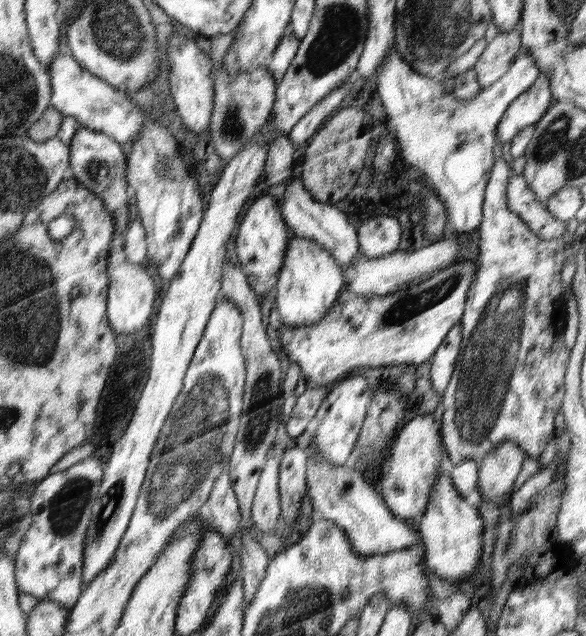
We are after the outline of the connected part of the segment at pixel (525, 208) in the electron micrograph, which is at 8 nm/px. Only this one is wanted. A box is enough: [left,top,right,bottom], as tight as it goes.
[506,173,568,241]

